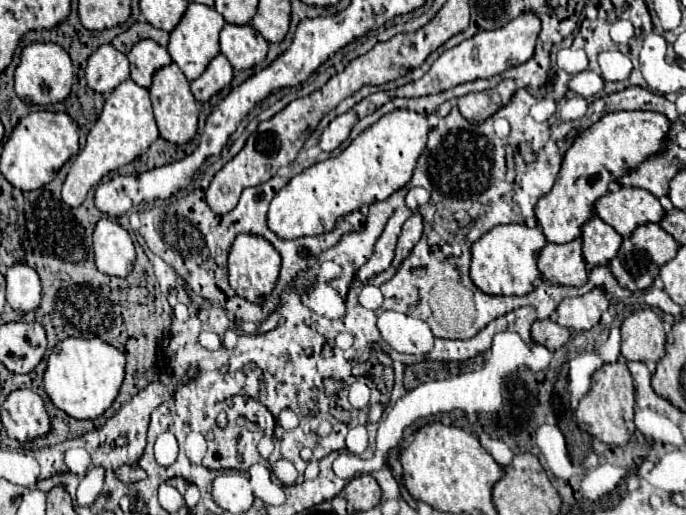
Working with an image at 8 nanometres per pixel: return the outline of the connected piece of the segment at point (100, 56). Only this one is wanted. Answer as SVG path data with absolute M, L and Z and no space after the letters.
M111 43L101 45L87 61L87 83L97 93L113 91L121 81L129 79L127 55L117 51Z

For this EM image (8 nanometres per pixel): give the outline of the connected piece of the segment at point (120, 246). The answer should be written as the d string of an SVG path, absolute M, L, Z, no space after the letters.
M109 217L97 221L93 231L93 251L97 269L115 275L127 277L135 263L135 249L129 233Z

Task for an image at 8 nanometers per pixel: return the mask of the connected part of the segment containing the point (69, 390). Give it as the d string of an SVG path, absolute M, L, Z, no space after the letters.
M67 337L55 345L47 359L43 383L45 393L53 401L55 407L65 411L75 419L95 419L103 415L105 409L113 403L119 393L121 381L125 375L125 357L119 349L109 345L99 337L81 339Z

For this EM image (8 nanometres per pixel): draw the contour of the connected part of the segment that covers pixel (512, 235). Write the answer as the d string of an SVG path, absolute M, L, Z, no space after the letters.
M495 225L471 245L471 279L487 295L525 295L539 277L537 257L547 239L539 227L527 225Z

